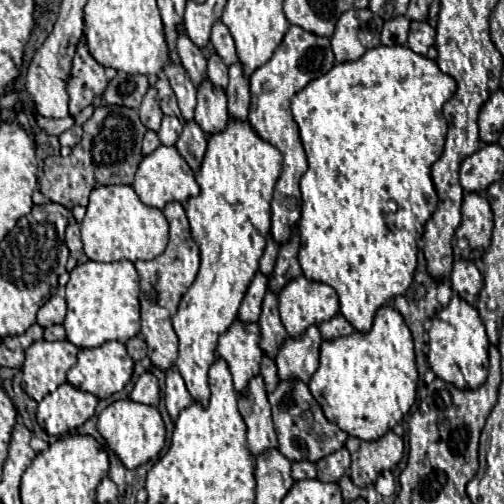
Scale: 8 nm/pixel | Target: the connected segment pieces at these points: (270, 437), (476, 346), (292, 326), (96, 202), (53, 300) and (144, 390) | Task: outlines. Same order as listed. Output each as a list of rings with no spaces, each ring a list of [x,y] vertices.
[[[253,376],[247,384],[247,392],[239,394],[239,412],[247,424],[249,450],[255,456],[279,446],[271,420],[271,406],[267,402],[267,388],[261,376]]]
[[[453,294],[447,308],[441,308],[429,328],[429,354],[427,362],[437,378],[455,384],[455,388],[471,390],[479,388],[483,380],[487,378],[489,368],[489,340],[485,334],[485,326],[477,314],[477,310],[467,304],[463,298]]]
[[[297,276],[279,292],[281,322],[289,336],[299,336],[311,324],[321,324],[339,312],[337,292],[323,282]]]
[[[125,184],[99,186],[93,188],[89,196],[87,214],[81,222],[81,240],[87,258],[95,262],[153,260],[167,246],[169,224],[163,212],[159,208],[143,204],[131,186]]]
[[[51,296],[47,300],[47,304],[43,304],[43,308],[39,308],[39,312],[37,312],[37,324],[43,326],[43,328],[53,326],[53,324],[61,324],[65,320],[65,312],[67,312],[65,298]]]
[[[143,372],[143,374],[139,376],[139,380],[137,380],[135,386],[133,386],[131,400],[143,402],[143,404],[151,404],[151,406],[157,406],[157,404],[159,404],[159,386],[157,386],[155,374]]]

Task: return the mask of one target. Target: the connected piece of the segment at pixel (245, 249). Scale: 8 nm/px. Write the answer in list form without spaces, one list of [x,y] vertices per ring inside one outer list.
[[[209,78],[201,80],[201,84],[197,88],[195,122],[209,134],[209,138],[207,138],[207,150],[205,150],[203,162],[197,170],[197,184],[199,184],[201,192],[193,198],[187,198],[183,202],[183,208],[187,212],[187,218],[191,224],[193,240],[197,242],[197,246],[201,250],[201,268],[199,268],[199,274],[197,274],[193,286],[185,292],[185,296],[179,302],[179,310],[173,316],[173,328],[179,338],[179,358],[175,362],[175,368],[181,372],[193,400],[207,406],[207,398],[209,398],[207,370],[215,362],[217,338],[237,318],[237,310],[241,306],[241,300],[243,300],[255,272],[259,270],[259,258],[263,256],[265,238],[271,230],[271,206],[269,204],[271,204],[275,182],[281,174],[283,156],[273,144],[269,144],[267,140],[257,136],[257,132],[251,128],[249,120],[231,120],[229,118],[225,90],[211,84]]]

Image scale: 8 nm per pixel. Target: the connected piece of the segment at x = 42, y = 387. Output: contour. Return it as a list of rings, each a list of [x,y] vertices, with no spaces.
[[[37,340],[27,348],[23,362],[25,392],[37,402],[65,382],[67,370],[77,362],[79,348],[69,340]]]

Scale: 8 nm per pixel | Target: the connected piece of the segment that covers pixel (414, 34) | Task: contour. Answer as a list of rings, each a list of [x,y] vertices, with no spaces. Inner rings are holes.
[[[427,20],[411,22],[407,46],[409,46],[413,52],[425,56],[427,50],[429,50],[429,46],[433,46],[433,42],[435,42],[435,28],[431,28]]]

